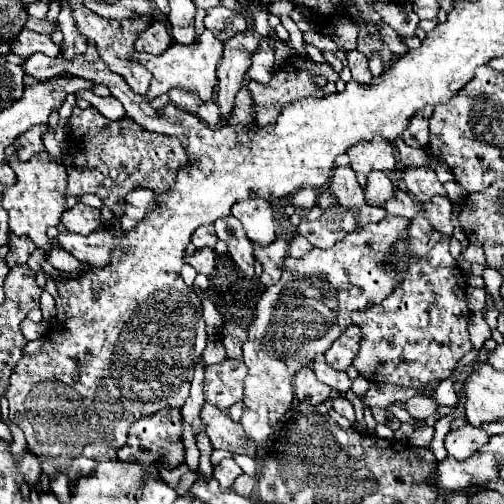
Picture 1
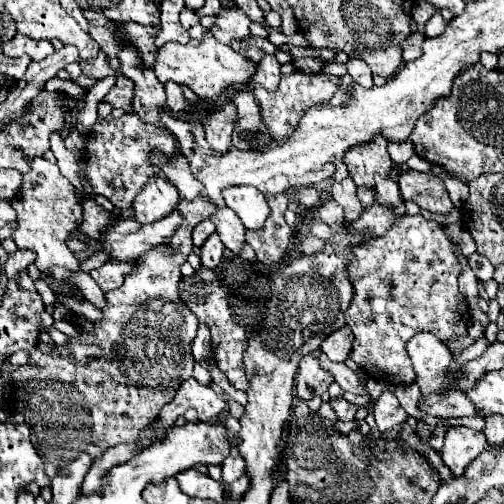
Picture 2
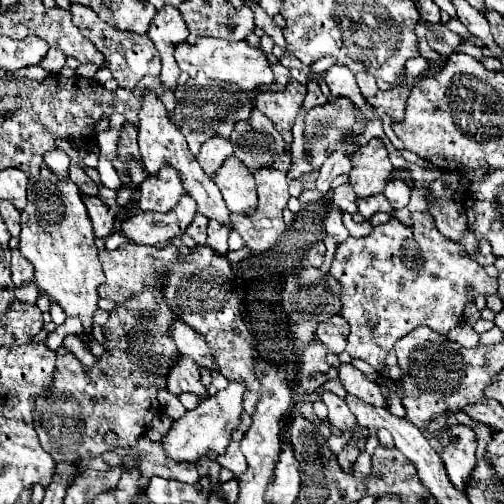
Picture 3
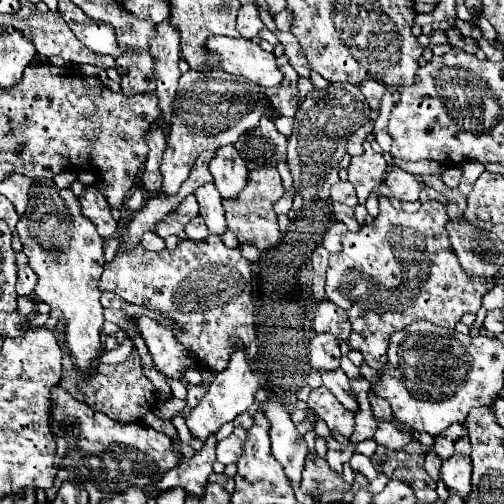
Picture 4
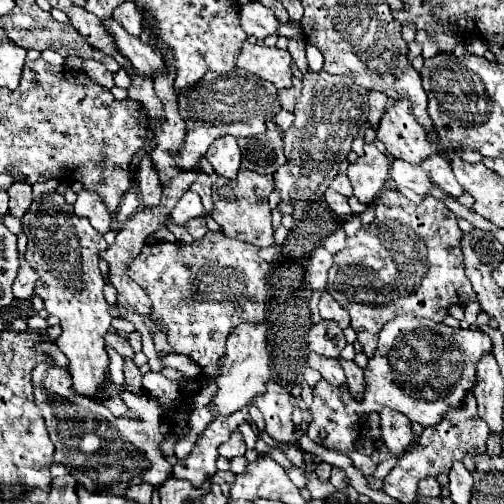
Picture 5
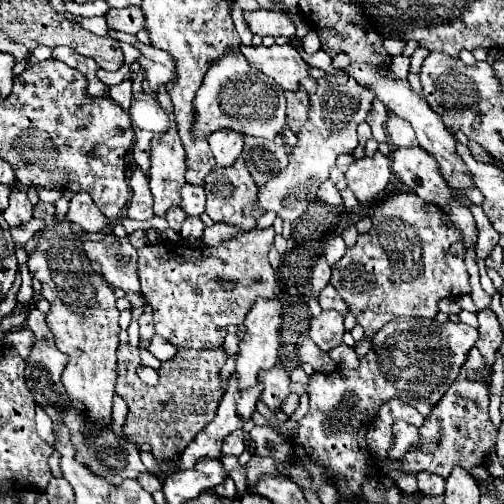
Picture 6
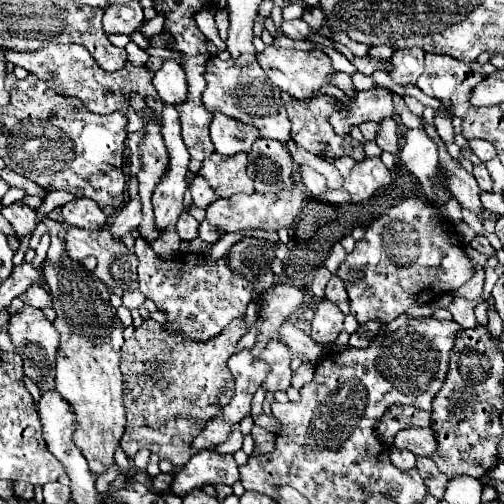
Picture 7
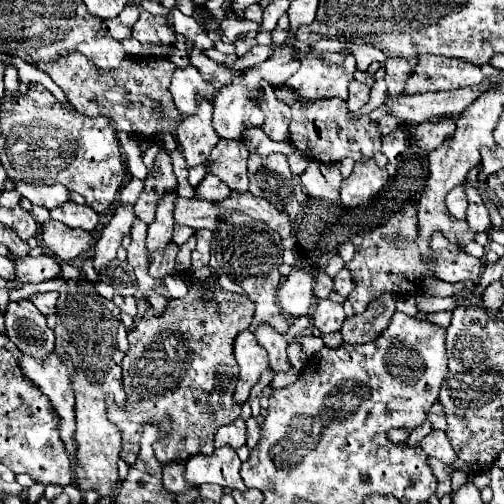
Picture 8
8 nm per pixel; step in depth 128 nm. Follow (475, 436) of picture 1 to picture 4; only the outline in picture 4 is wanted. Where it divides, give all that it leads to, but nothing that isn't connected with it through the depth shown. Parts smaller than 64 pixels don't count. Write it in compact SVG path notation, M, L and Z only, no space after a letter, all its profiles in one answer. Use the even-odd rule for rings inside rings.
M454 454L448 460L444 460L440 468L440 476L444 484L462 498L468 498L470 474L472 474L472 464L468 454Z

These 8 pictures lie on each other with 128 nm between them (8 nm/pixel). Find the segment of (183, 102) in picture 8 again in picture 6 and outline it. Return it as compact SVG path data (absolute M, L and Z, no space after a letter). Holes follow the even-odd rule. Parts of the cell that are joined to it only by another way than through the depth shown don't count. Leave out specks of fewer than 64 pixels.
M136 42L132 46L136 46L140 50L138 64L146 72L146 80L152 90L158 90L158 86L164 86L174 78L176 68L174 68L174 60L172 60L172 56L168 56L168 52L152 48L150 44L142 44L142 42Z

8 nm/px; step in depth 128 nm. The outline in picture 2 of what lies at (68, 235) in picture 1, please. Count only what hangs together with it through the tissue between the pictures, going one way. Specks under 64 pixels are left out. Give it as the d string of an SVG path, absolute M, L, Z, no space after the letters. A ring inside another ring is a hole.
M174 210L166 218L140 226L136 220L118 220L110 226L100 242L100 248L108 254L108 260L136 260L146 250L162 244L180 226L182 216Z

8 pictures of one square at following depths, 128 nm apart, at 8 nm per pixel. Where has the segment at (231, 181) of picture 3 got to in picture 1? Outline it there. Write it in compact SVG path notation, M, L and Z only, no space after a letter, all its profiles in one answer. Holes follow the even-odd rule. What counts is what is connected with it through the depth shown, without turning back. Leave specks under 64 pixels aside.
M250 198L236 202L232 206L232 216L236 216L242 222L242 228L250 242L268 246L276 238L278 224L274 220L272 206L262 198Z

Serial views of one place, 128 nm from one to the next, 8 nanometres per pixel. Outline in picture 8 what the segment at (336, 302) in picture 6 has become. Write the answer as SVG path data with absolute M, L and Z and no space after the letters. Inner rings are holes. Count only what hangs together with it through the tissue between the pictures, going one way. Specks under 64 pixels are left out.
M342 268L332 280L334 280L334 292L338 292L342 298L348 298L348 294L354 288L354 282L350 278L350 272L346 268Z

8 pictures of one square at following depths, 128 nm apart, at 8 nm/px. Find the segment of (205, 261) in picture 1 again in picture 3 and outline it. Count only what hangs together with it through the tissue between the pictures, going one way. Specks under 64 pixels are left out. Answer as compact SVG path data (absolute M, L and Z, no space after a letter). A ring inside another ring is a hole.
M210 220L208 224L208 240L206 240L206 246L212 248L216 254L226 254L228 250L228 234L230 234L230 228L228 226L222 226L214 220Z

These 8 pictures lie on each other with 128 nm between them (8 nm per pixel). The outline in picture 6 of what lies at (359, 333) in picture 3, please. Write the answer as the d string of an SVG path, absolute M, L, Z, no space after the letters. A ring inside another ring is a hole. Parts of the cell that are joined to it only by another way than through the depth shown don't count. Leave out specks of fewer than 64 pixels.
M396 194L374 212L372 228L366 234L358 234L356 244L350 246L344 258L332 266L330 284L348 304L348 310L354 314L356 322L364 328L364 338L370 340L386 322L394 318L436 318L438 302L442 298L470 294L470 276L466 272L464 252L466 248L462 232L452 224L440 206L424 204L424 200L414 194Z

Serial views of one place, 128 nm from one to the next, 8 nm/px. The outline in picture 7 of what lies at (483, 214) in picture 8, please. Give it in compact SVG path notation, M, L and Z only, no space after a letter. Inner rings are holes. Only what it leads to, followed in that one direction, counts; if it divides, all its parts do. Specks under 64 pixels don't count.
M424 124L422 126L424 132L428 132L428 136L432 140L436 140L438 144L438 152L440 152L440 166L442 166L442 174L444 174L444 182L448 186L448 190L456 196L456 200L460 200L460 204L472 212L482 212L482 202L480 202L480 188L476 184L476 178L466 172L446 150L446 144L440 140L434 124Z

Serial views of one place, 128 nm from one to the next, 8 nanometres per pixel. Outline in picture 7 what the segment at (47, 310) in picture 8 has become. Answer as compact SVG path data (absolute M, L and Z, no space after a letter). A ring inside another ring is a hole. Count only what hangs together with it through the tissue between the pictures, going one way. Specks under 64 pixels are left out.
M32 284L32 288L28 288L28 292L20 294L20 300L28 306L34 306L34 308L46 308L46 306L52 304L50 294L38 284Z

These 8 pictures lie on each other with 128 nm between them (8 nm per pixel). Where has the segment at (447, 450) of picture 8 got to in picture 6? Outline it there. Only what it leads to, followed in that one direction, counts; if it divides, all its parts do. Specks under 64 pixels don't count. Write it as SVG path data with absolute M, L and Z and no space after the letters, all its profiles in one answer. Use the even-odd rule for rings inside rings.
M398 420L392 426L392 432L394 432L394 440L392 440L392 446L388 448L388 458L400 460L408 452L410 446L418 444L418 428L404 420Z

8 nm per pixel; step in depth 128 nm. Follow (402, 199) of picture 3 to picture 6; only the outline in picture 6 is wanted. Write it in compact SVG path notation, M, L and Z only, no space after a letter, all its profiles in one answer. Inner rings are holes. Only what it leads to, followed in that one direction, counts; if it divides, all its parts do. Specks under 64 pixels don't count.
M420 146L396 150L392 154L392 172L424 202L438 204L442 208L448 200L458 200L458 194L438 172L436 160L432 160Z

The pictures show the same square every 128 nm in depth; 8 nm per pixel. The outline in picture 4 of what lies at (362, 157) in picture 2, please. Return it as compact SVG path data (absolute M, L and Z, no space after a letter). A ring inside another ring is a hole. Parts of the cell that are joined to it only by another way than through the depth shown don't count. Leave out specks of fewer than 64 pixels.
M366 142L364 154L354 156L348 166L348 180L354 184L360 204L364 204L366 198L370 196L370 192L382 184L386 170L388 170L386 158L382 154L374 152L372 146Z

